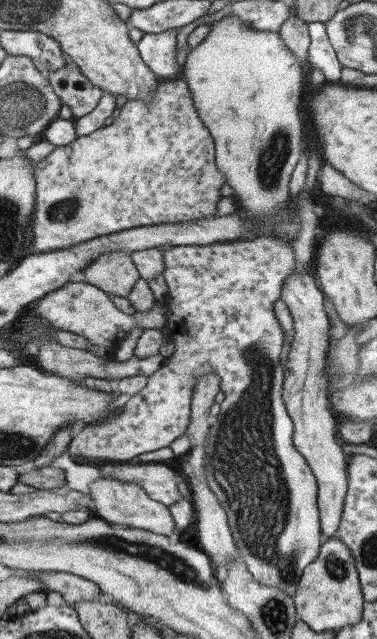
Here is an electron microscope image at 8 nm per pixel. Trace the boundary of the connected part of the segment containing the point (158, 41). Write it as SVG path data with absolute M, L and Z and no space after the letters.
M170 29L156 34L144 33L135 43L140 58L158 80L181 78L182 67L176 63L176 32Z

